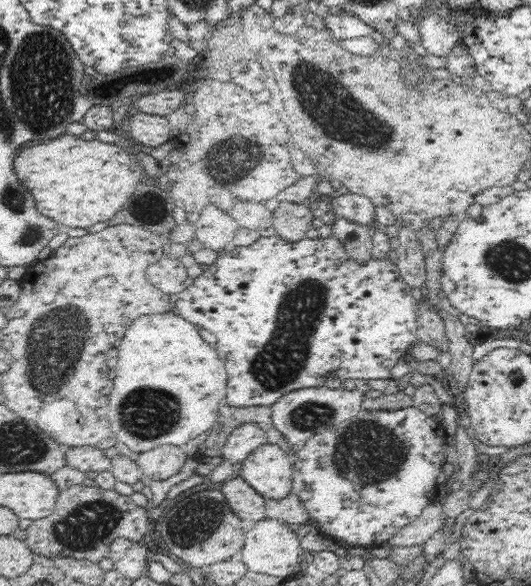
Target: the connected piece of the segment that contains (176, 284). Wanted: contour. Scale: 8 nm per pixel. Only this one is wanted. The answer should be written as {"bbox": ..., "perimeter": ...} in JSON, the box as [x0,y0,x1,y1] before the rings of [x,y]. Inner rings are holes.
{"bbox":[146,255,190,297],"perimeter":[[[167,255],[149,265],[146,275],[150,284],[173,297],[188,287],[186,283],[190,276],[180,259],[171,259]]]}

